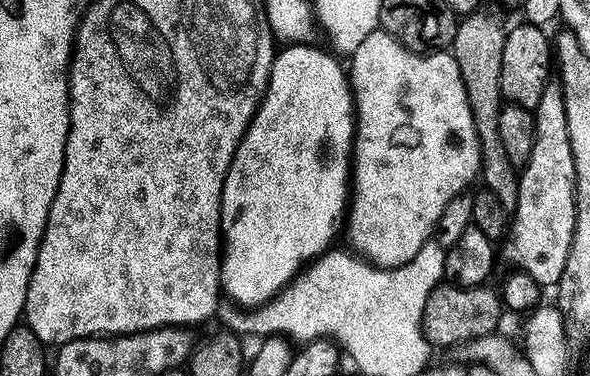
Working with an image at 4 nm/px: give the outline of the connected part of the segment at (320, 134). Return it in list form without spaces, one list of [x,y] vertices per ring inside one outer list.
[[[290,42],[287,45],[283,52],[281,49],[274,57],[270,67],[270,81],[266,87],[266,95],[262,97],[258,113],[254,115],[253,122],[242,136],[242,141],[238,143],[238,149],[230,163],[222,191],[222,243],[224,247],[220,253],[222,258],[221,291],[225,295],[227,292],[232,298],[230,300],[242,310],[257,309],[259,306],[269,303],[308,264],[322,256],[333,245],[330,243],[333,242],[334,235],[340,232],[340,225],[348,212],[348,193],[352,188],[352,149],[354,147],[356,113],[347,73],[344,71],[343,65],[342,68],[338,65],[339,57],[331,54],[325,47],[323,47],[324,49],[313,48],[313,43],[310,42]]]

